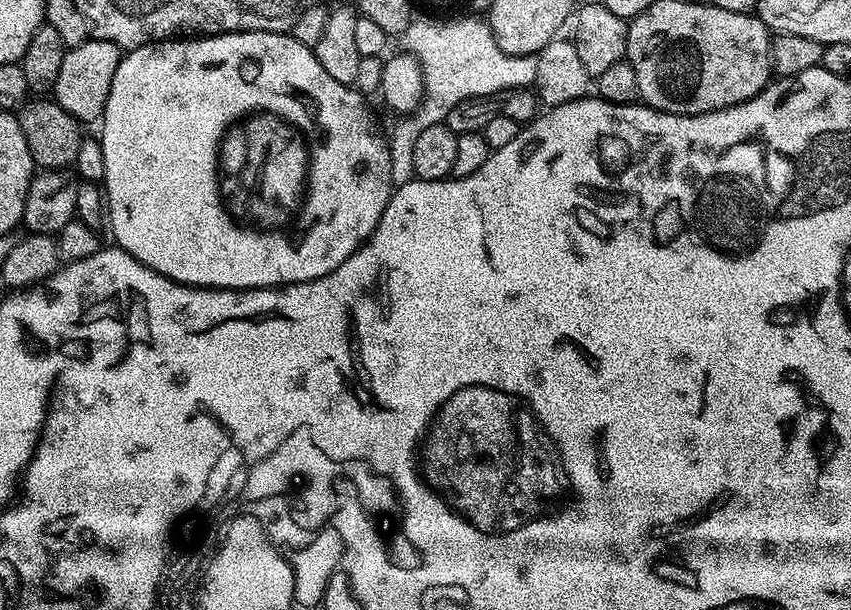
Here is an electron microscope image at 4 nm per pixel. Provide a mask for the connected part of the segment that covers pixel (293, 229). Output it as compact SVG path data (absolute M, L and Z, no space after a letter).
M225 32L223 36L173 38L155 44L143 44L141 48L131 49L127 54L121 55L118 70L114 70L110 98L104 107L102 123L99 125L99 127L101 126L100 133L98 133L98 139L102 146L102 158L104 159L102 188L106 193L110 233L112 232L113 238L116 239L113 241L150 270L154 270L171 280L177 280L180 284L190 284L193 288L274 288L286 284L301 284L307 280L317 280L330 274L339 264L346 262L346 258L350 258L350 254L354 254L357 248L371 236L394 191L392 159L390 158L388 142L383 135L380 137L380 132L376 129L375 122L372 121L372 112L368 109L367 102L369 101L355 87L342 82L334 82L334 78L330 78L330 74L326 74L326 70L322 70L322 62L318 62L313 49L302 46L302 42L298 42L290 34L283 32Z

